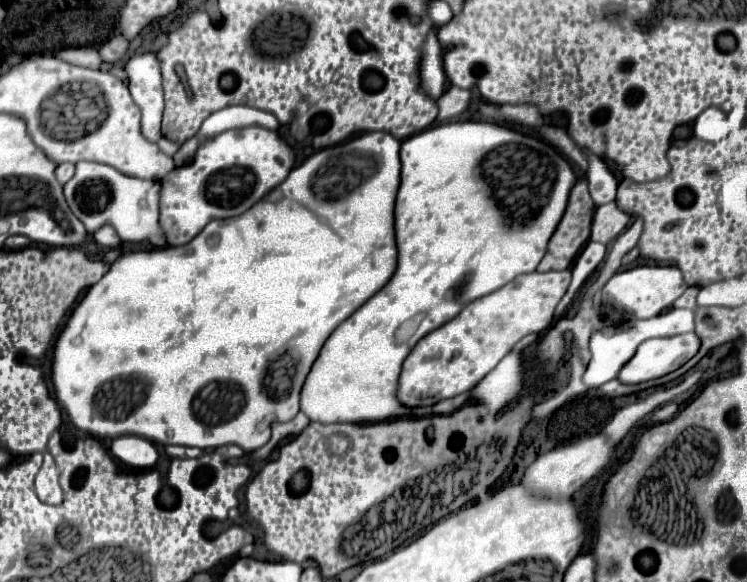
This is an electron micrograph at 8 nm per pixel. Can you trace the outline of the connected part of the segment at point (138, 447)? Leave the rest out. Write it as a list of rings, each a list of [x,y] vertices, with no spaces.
[[[119,436],[111,444],[111,454],[131,468],[153,468],[159,454],[153,442],[141,436]]]

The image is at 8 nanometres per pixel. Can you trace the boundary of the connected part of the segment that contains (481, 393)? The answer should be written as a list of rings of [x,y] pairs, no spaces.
[[[509,352],[497,368],[493,368],[475,388],[473,400],[489,408],[491,414],[497,414],[509,402],[513,402],[523,388],[523,366],[521,354]]]

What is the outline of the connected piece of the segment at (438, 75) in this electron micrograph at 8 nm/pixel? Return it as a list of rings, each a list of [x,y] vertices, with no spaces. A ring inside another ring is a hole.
[[[431,32],[427,36],[427,42],[423,46],[423,62],[421,62],[421,88],[431,96],[431,98],[439,98],[443,94],[445,88],[445,74],[443,74],[443,66],[441,66],[441,58],[439,58],[439,42],[435,32]]]

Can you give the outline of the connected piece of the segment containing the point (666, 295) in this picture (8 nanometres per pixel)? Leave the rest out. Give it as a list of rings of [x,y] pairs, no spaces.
[[[637,266],[625,272],[617,272],[605,286],[603,286],[603,304],[611,306],[617,310],[627,310],[635,318],[653,318],[661,314],[663,310],[671,308],[673,302],[687,290],[687,284],[683,280],[683,274],[677,266]]]

